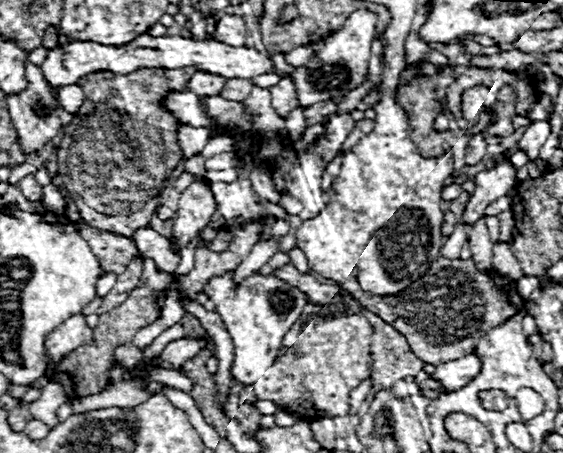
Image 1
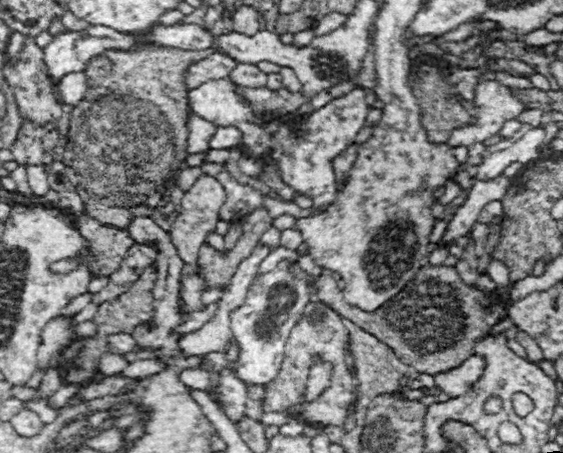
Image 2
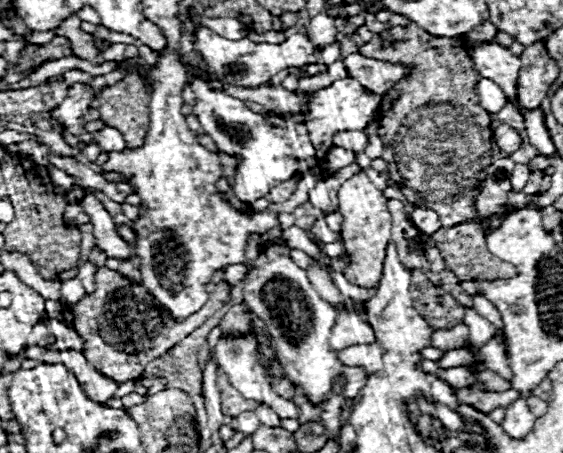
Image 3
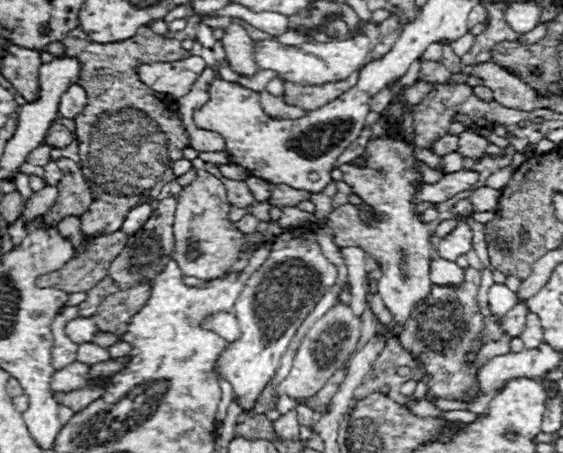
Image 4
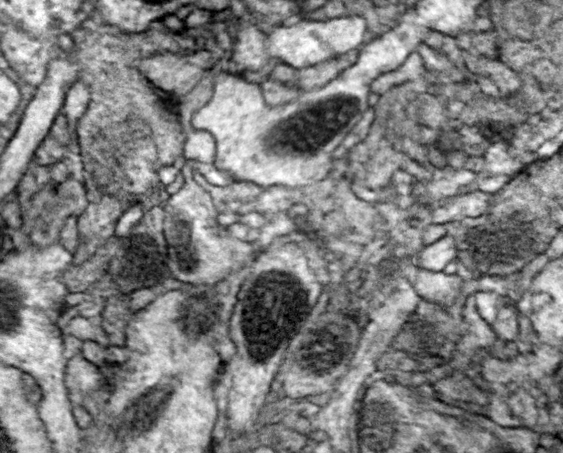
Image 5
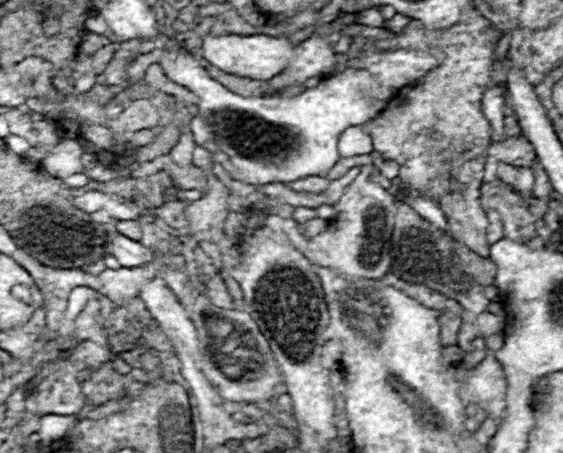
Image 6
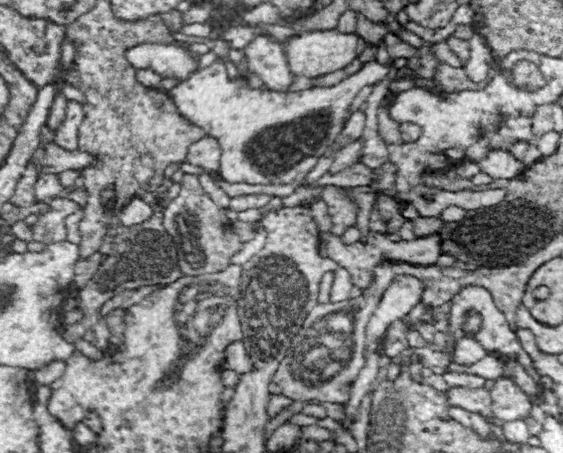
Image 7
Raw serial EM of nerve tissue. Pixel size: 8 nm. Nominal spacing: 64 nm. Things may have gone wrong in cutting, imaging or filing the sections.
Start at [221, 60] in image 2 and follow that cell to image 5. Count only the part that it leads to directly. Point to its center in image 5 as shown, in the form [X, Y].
[179, 74]

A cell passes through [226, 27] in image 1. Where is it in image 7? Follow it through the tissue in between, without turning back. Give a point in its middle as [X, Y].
[266, 58]

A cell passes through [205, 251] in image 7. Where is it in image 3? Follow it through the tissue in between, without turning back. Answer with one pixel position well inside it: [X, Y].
[365, 231]

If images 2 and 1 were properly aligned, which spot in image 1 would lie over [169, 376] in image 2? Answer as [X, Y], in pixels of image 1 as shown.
[163, 382]

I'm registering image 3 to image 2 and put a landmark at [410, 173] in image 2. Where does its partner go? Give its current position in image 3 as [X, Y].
[159, 176]

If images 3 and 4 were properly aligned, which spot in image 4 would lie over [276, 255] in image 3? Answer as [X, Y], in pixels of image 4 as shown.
[297, 245]

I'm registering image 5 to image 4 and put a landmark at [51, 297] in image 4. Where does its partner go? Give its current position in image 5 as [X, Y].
[55, 296]

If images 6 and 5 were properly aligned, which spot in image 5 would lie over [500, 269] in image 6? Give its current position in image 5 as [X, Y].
[61, 278]

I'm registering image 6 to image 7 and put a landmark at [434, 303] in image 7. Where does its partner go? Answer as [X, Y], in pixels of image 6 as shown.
[126, 305]

